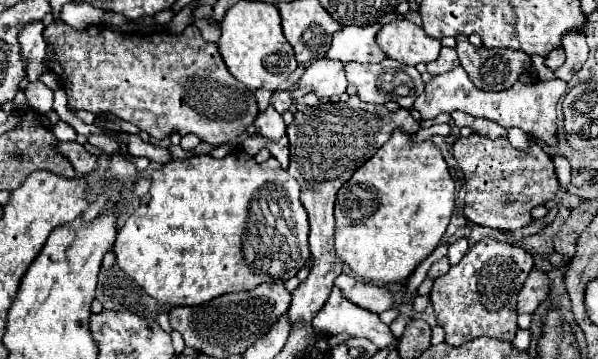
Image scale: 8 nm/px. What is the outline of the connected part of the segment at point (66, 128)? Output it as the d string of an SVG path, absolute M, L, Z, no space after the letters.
M62 120L52 128L52 134L56 136L56 140L76 140L76 130Z

